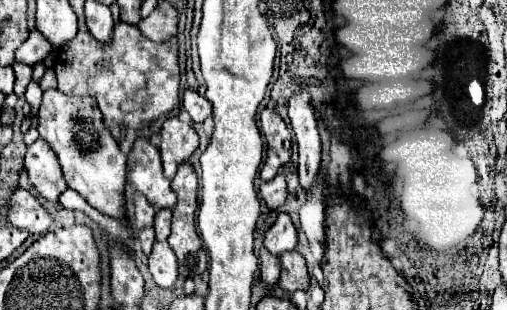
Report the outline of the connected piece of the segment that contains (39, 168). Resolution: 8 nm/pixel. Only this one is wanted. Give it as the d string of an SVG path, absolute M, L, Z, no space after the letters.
M36 139L28 147L24 155L24 167L28 173L28 181L34 187L34 193L46 203L58 205L58 197L68 189L68 185L64 181L54 151L44 139Z

